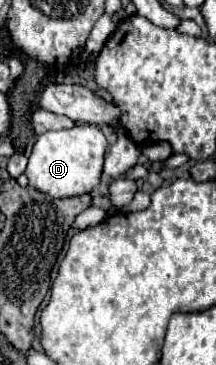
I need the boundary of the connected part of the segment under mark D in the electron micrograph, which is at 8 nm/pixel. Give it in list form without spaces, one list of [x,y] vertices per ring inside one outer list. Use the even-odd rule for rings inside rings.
[[[75,124],[69,130],[45,132],[39,136],[29,156],[29,164],[25,170],[29,178],[29,186],[53,198],[89,194],[99,184],[103,172],[105,148],[107,148],[107,140],[95,124]]]

